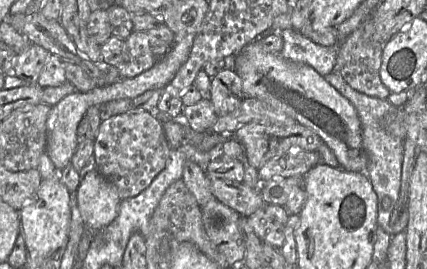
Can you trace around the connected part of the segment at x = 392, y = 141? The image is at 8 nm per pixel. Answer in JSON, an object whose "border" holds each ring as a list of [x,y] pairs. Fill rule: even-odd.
{"border":[[[335,71],[326,75],[324,79],[345,97],[358,113],[362,128],[363,148],[368,156],[366,174],[378,199],[378,225],[390,235],[405,231],[408,224],[408,202],[406,207],[401,209],[398,203],[402,177],[403,142],[388,134],[382,127],[383,118],[390,111],[395,111],[397,107],[394,107],[387,99],[379,99],[358,92]]]}

